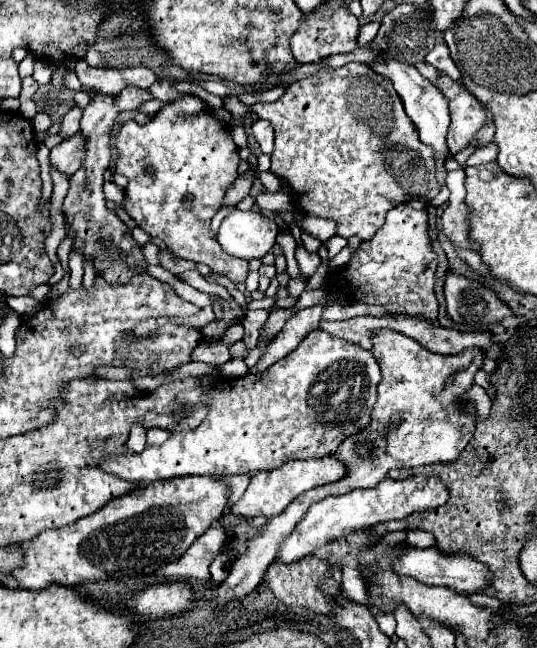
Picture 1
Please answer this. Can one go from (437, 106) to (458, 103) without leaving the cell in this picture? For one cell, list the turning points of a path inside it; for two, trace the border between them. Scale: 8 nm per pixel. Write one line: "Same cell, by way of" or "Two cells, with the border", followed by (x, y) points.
Two cells, with the border (438, 86), (438, 88), (443, 92), (443, 95), (445, 95), (447, 101), (449, 102), (450, 125), (448, 130), (448, 138), (446, 140), (448, 150)

